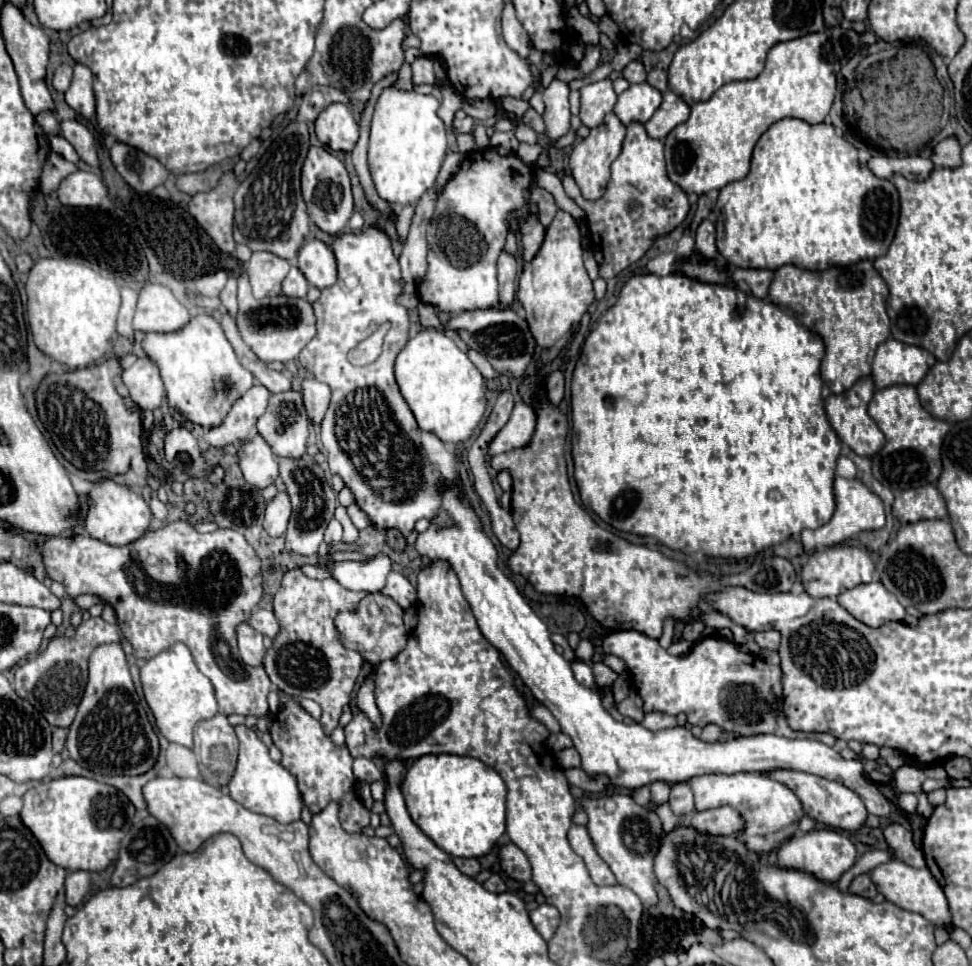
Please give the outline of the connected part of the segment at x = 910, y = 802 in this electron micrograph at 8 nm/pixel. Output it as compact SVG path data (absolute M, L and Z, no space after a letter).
M902 794L902 796L898 798L897 805L905 813L913 814L917 809L918 797L916 794Z

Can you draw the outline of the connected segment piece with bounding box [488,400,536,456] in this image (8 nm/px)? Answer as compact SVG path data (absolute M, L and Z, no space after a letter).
M516 400L516 406L514 406L514 410L510 414L508 424L490 442L488 456L502 454L502 452L508 452L512 448L524 446L530 440L530 436L534 434L534 426L536 426L534 410L526 402Z

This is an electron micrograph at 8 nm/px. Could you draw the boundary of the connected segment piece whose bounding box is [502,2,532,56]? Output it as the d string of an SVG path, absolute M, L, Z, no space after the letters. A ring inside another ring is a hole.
M508 2L504 6L504 12L502 12L502 32L504 32L504 40L506 40L506 44L510 48L514 48L520 56L528 56L528 52L532 48L530 36L526 34L524 26L516 18L516 10L514 10L512 2Z

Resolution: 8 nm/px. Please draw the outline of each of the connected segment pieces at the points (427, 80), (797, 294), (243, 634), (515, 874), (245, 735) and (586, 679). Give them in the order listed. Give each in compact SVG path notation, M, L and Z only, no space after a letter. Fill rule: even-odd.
M426 56L412 62L412 82L414 84L434 84L434 68Z
M870 260L850 266L834 266L822 272L812 272L796 266L780 266L770 284L770 300L786 304L800 322L818 332L826 344L820 376L834 392L846 392L854 380L870 374L870 364L878 344L890 338L890 322L886 316L888 288Z
M242 622L236 628L236 638L238 638L238 650L240 650L244 664L260 666L264 660L264 652L266 652L266 648L262 644L262 634L256 632L250 624Z
M512 842L500 844L498 856L500 856L500 868L504 874L522 882L522 888L526 894L538 894L538 886L532 882L530 864L528 864L524 852L516 844L512 844Z
M244 724L234 726L236 736L240 740L240 752L238 752L238 764L232 780L228 782L228 790L232 800L242 804L244 808L270 816L278 820L280 824L288 824L294 820L300 820L300 810L302 810L302 800L300 800L300 790L290 772L286 772L280 764L272 762L268 756L268 748L264 742L256 736L256 732Z
M574 660L572 662L572 672L574 672L574 678L582 684L582 686L588 686L590 690L596 690L596 680L594 680L594 672L592 672L592 666L582 662L582 660Z

